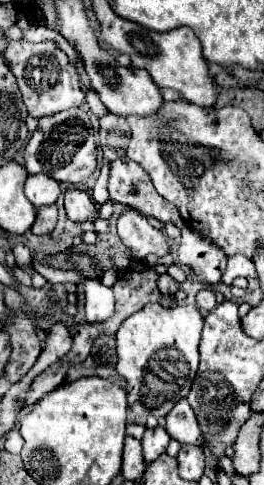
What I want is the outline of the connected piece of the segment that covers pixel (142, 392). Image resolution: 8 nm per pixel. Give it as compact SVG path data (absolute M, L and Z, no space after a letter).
M149 303L141 311L133 313L115 333L115 351L117 351L117 373L127 381L127 403L135 415L155 415L165 417L173 405L189 395L191 383L197 373L199 353L197 345L201 339L203 329L203 315L197 305L177 305L173 309L161 307L161 303Z

